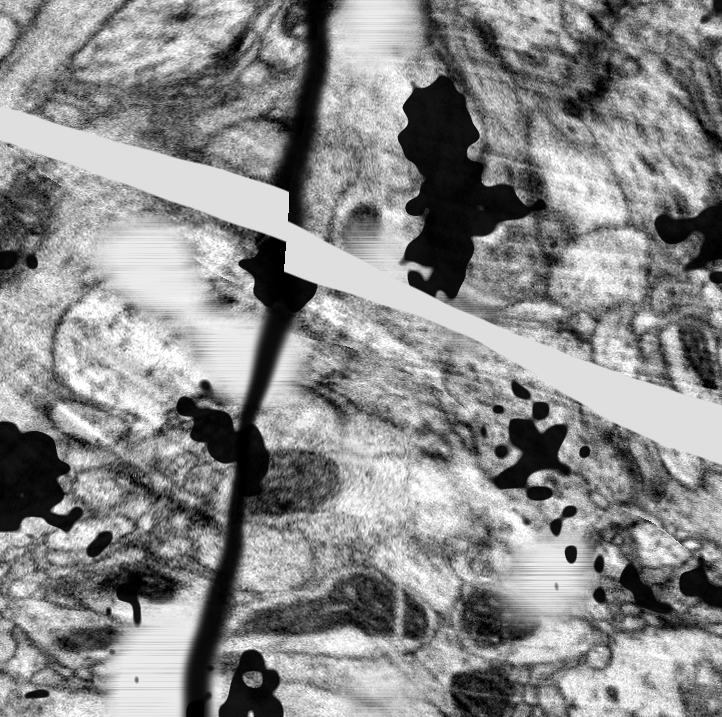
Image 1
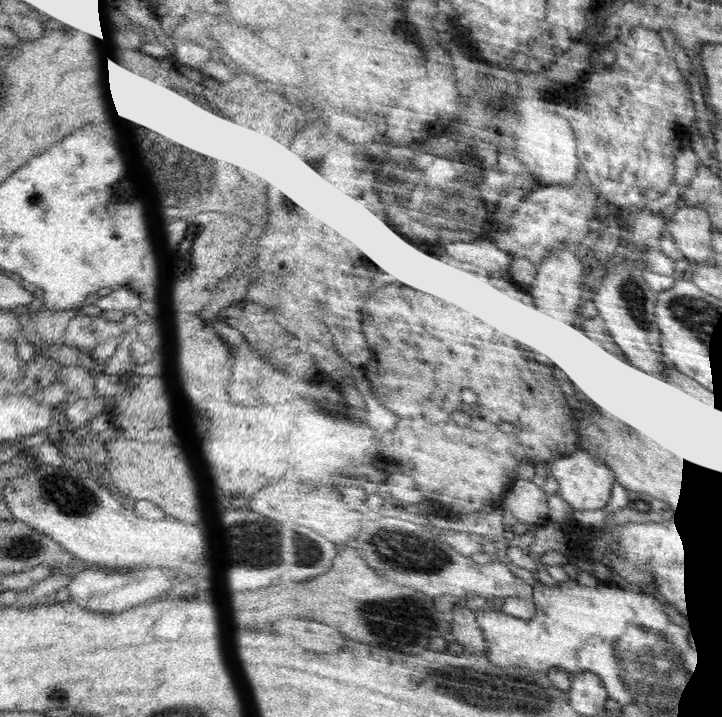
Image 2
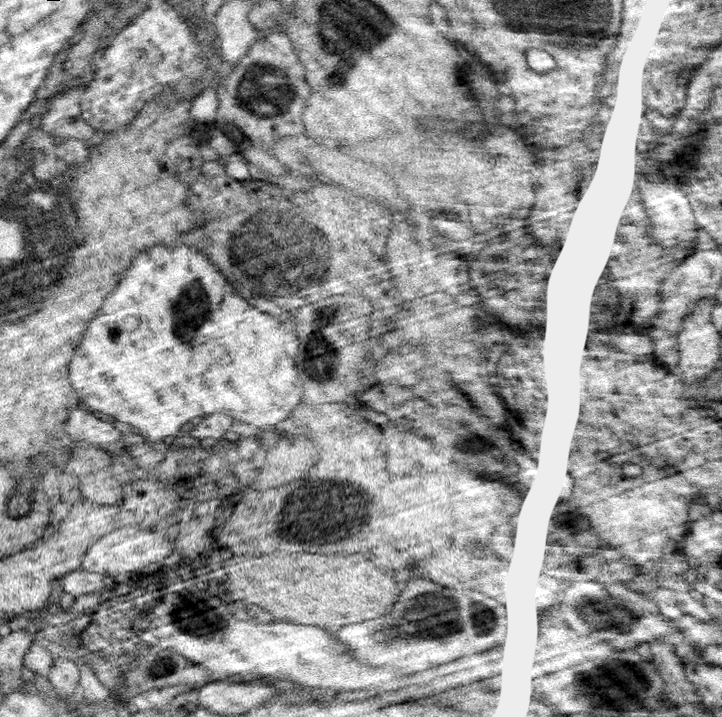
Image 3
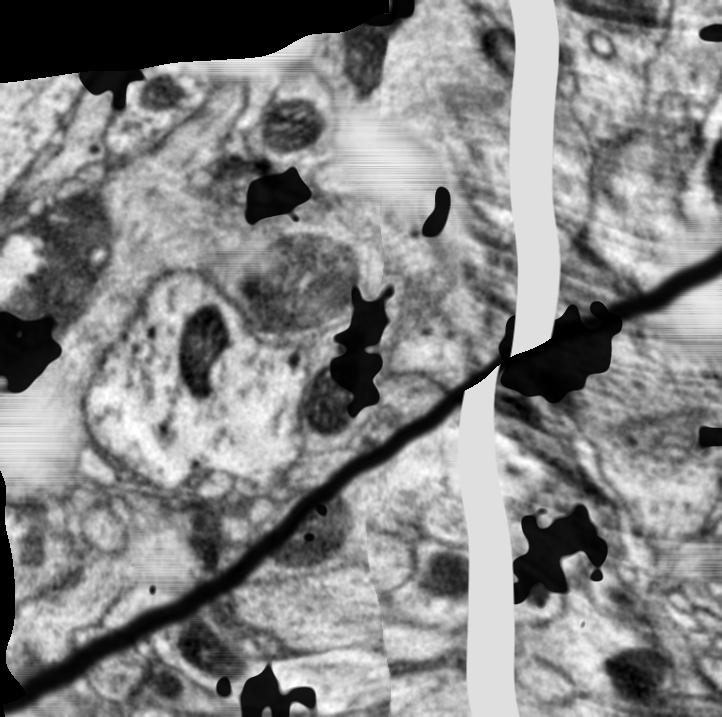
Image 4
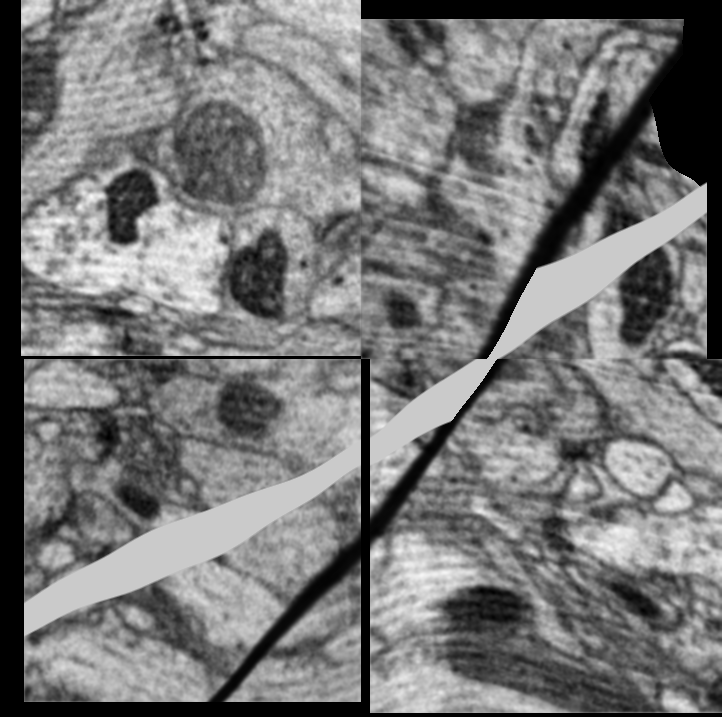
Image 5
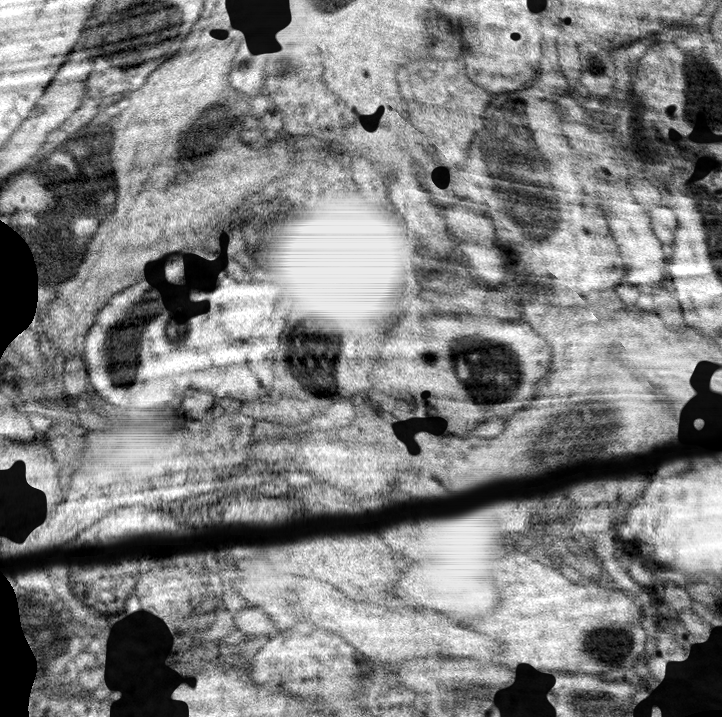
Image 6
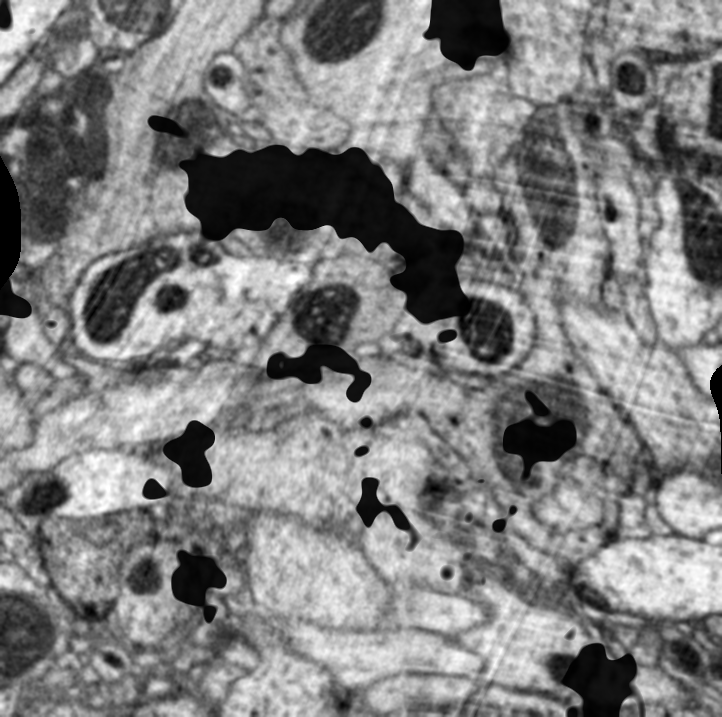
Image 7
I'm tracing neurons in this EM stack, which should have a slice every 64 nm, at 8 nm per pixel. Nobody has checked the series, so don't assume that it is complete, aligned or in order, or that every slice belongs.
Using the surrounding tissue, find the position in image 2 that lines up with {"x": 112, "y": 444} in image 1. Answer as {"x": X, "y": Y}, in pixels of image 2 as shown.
{"x": 22, "y": 316}

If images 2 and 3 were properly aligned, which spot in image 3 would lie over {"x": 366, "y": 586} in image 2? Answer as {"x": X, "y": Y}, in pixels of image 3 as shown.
{"x": 567, "y": 657}

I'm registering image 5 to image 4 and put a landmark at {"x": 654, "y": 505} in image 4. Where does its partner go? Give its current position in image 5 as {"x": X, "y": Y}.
{"x": 499, "y": 464}

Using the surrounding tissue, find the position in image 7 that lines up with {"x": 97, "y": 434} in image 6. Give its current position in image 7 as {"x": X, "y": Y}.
{"x": 69, "y": 384}

